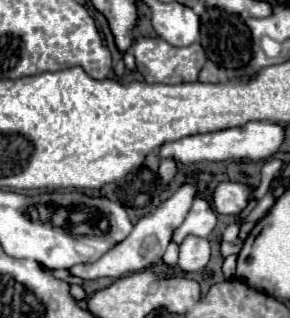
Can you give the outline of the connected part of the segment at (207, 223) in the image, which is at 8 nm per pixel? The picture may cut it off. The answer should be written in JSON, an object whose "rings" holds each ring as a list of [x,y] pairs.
{"rings":[[[198,196],[192,204],[192,210],[188,212],[188,218],[182,222],[180,230],[176,230],[172,240],[176,244],[180,244],[188,234],[206,238],[214,230],[214,226],[216,226],[216,212],[214,212],[212,204],[208,202],[208,198]]]}

